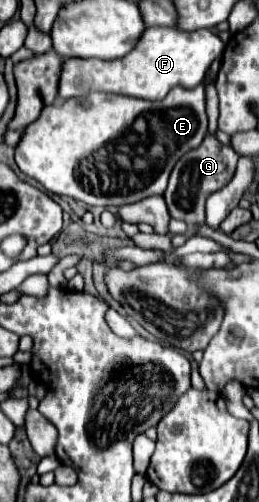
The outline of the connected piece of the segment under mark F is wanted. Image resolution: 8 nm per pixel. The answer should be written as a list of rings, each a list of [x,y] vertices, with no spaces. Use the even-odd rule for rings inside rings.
[[[146,27],[144,35],[138,39],[136,47],[120,57],[120,59],[64,59],[64,67],[60,67],[58,81],[58,97],[68,99],[76,95],[88,95],[92,91],[118,93],[148,101],[160,101],[168,95],[168,91],[176,85],[192,89],[202,79],[206,69],[214,59],[218,59],[224,51],[222,39],[210,29],[198,31],[178,31],[174,27]]]

